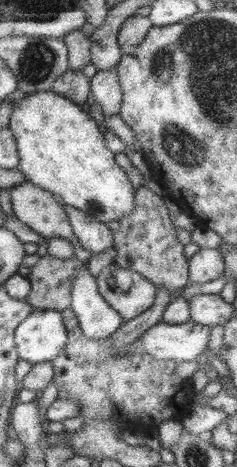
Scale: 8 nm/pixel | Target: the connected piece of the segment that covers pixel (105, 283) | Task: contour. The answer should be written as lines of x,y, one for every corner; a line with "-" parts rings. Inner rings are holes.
114,263
95,277
100,295
124,318
134,319
152,307
157,287
142,274

